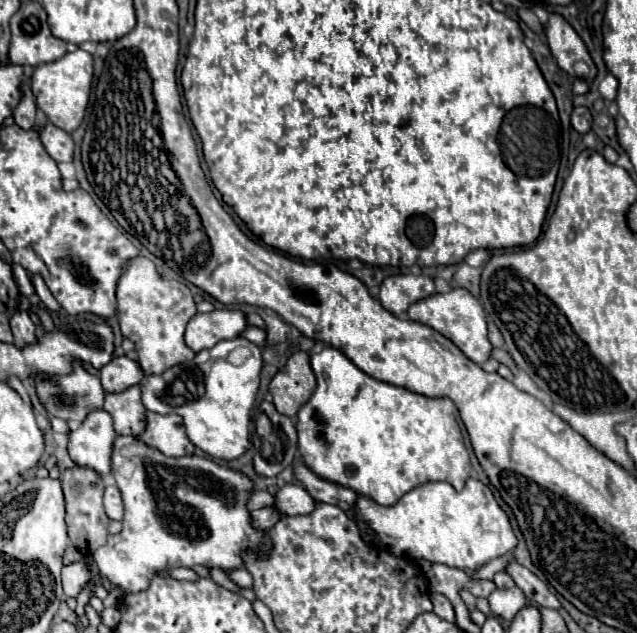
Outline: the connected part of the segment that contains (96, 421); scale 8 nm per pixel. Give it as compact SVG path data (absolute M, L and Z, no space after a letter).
M93 410L69 434L69 454L81 468L91 468L97 474L111 472L111 454L115 442L113 418L105 410Z

